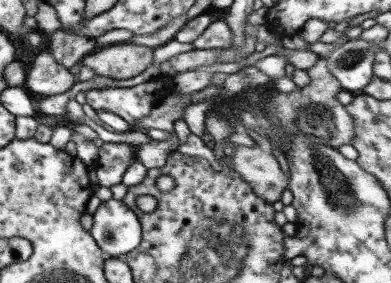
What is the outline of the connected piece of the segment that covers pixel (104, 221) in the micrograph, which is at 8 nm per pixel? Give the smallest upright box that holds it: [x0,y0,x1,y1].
[90,201,141,258]

